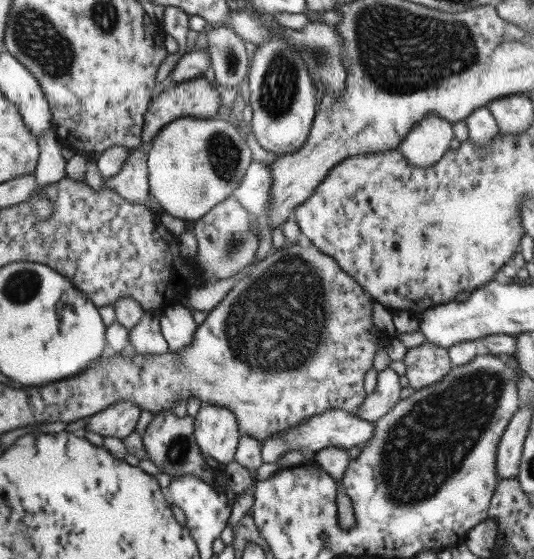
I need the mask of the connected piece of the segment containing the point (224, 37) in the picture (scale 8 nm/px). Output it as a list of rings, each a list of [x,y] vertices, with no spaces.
[[[209,28],[207,53],[215,81],[222,87],[237,87],[245,80],[249,68],[247,52],[241,38],[231,29]]]

